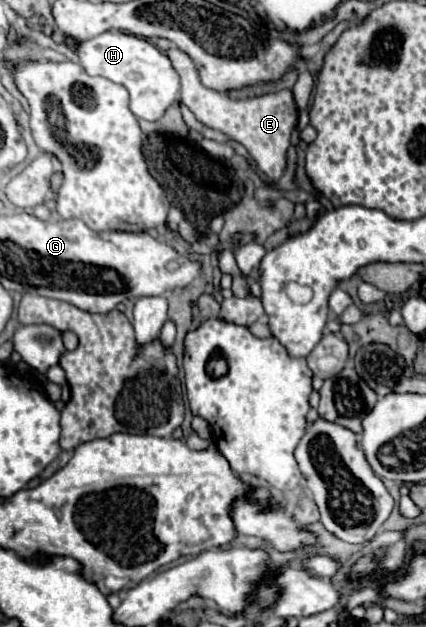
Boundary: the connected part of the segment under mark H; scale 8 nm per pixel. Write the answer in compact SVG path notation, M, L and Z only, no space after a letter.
M104 32L96 38L80 42L76 52L80 56L80 64L90 76L108 78L116 84L122 84L130 92L130 110L140 120L160 120L166 108L178 100L180 80L170 64L170 58L144 38L124 32Z

